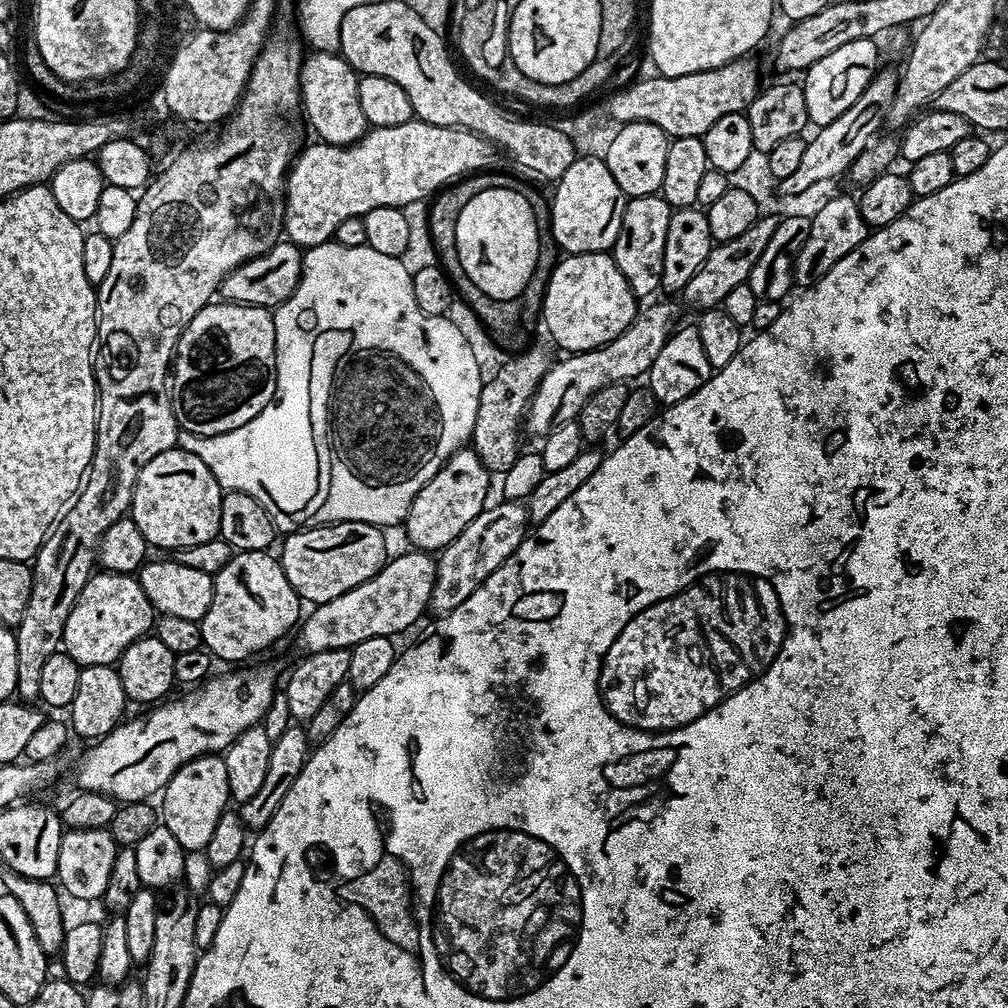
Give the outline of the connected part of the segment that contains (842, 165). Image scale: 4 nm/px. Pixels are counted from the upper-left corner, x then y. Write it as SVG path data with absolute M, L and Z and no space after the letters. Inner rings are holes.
M877 71L876 77L869 82L866 90L862 90L862 98L858 98L858 102L854 102L854 106L850 106L846 114L834 118L834 122L830 122L815 133L817 136L812 141L809 139L805 143L802 163L798 165L798 170L794 170L794 174L789 174L778 182L778 192L781 197L799 195L814 182L840 178L843 172L845 175L851 169L858 154L862 154L862 150L867 148L881 131L879 128L885 127L888 111L896 97L896 87L900 82L899 75L895 71L893 73L884 71Z

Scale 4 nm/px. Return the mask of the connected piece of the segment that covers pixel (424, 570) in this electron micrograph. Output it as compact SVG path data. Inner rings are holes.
M419 550L407 551L401 556L393 555L384 568L378 570L374 578L362 582L362 586L354 586L354 590L346 590L346 594L330 598L330 602L315 605L311 609L312 613L303 617L298 628L303 651L310 653L339 648L350 650L358 642L366 642L366 638L396 638L399 637L399 632L406 631L423 612L427 613L430 594L436 581L437 557Z

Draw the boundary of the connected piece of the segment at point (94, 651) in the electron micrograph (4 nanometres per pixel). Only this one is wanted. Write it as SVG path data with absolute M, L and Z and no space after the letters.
M96 570L89 576L86 586L82 586L70 610L70 618L66 618L62 648L74 662L86 668L115 665L126 646L153 631L157 619L158 613L135 575Z

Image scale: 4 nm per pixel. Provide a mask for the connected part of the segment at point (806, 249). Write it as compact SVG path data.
M837 194L830 198L821 211L810 219L810 238L802 242L802 250L798 250L796 262L792 267L795 283L801 289L812 287L830 271L850 250L857 248L869 234L869 226L862 218L860 201L855 195Z

